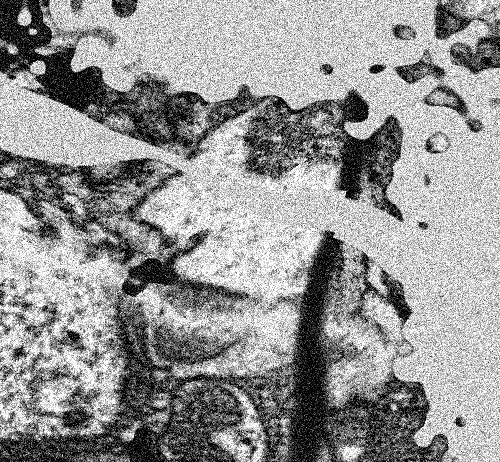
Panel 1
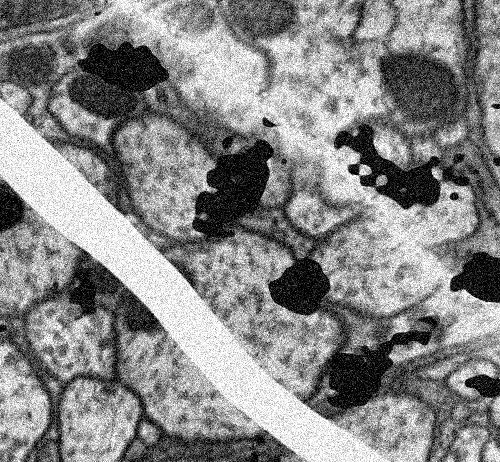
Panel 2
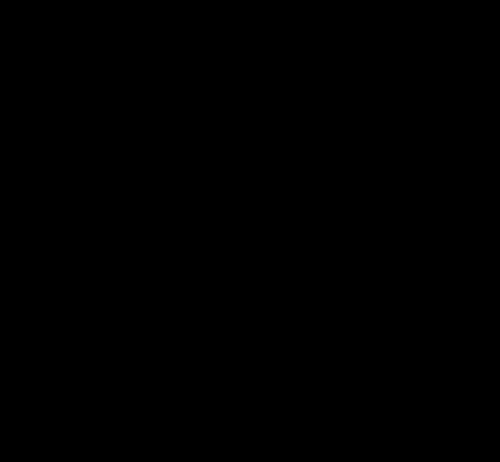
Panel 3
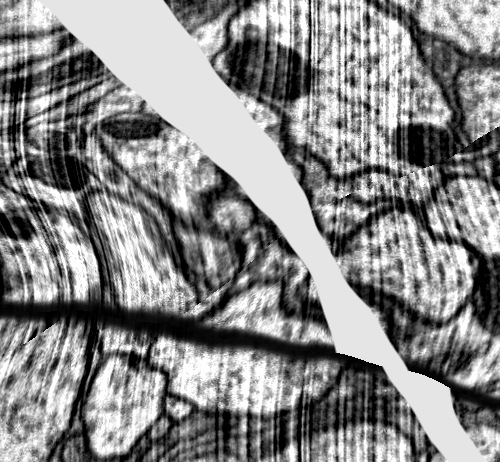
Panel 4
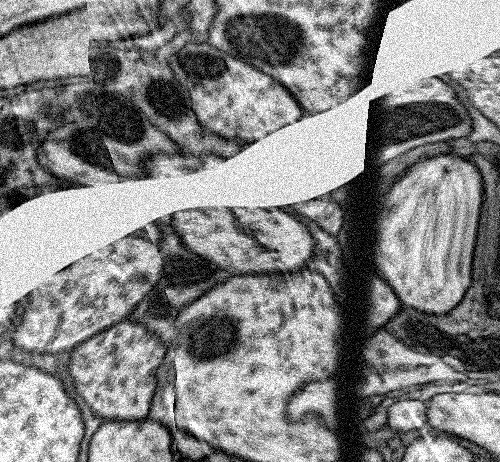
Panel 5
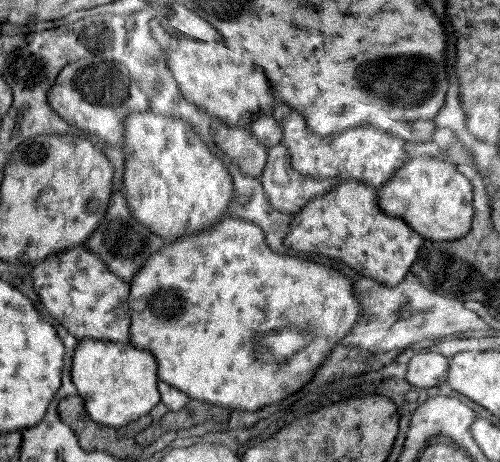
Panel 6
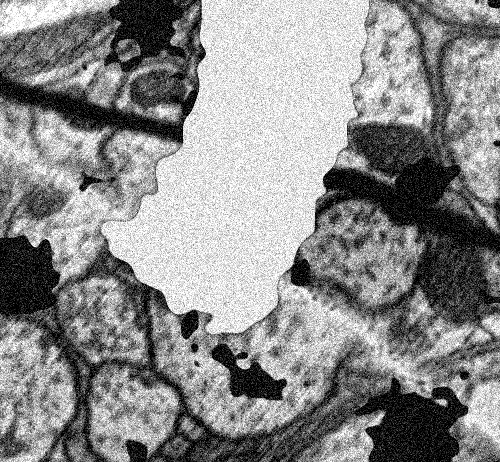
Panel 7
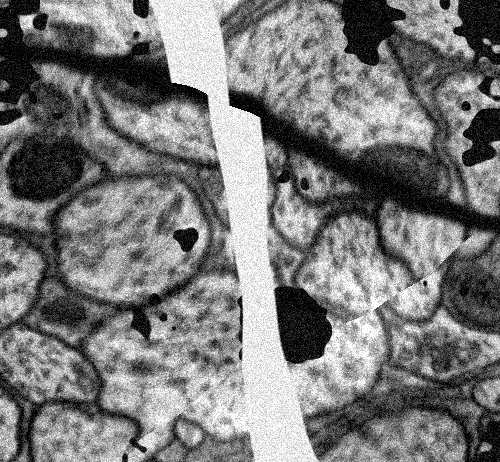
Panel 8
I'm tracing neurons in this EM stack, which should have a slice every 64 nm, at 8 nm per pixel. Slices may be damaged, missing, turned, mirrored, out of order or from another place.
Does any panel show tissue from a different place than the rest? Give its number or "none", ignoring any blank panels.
1

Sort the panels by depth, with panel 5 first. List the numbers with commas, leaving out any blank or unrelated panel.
5, 6, 4, 8, 7, 2

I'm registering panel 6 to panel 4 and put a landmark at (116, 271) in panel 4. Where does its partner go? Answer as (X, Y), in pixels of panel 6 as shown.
(129, 175)

